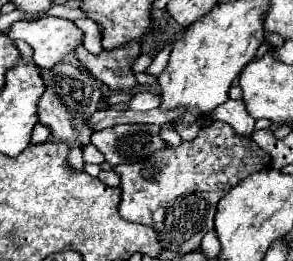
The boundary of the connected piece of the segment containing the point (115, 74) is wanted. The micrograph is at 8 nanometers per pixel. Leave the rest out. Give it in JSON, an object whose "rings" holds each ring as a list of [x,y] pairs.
{"rings":[[[137,40],[127,42],[125,46],[113,50],[101,50],[99,54],[91,54],[83,48],[83,44],[75,50],[77,60],[105,86],[119,92],[131,92],[139,86],[135,72],[131,70],[135,58],[141,54],[141,44]]]}

